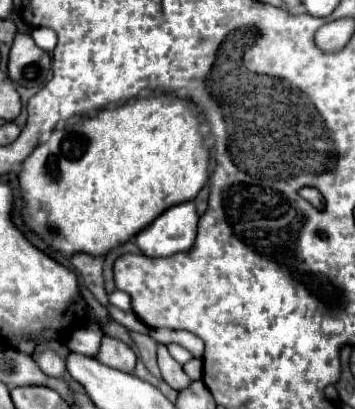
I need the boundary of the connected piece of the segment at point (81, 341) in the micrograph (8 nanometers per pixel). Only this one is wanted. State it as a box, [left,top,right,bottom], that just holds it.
[65,323,103,357]

